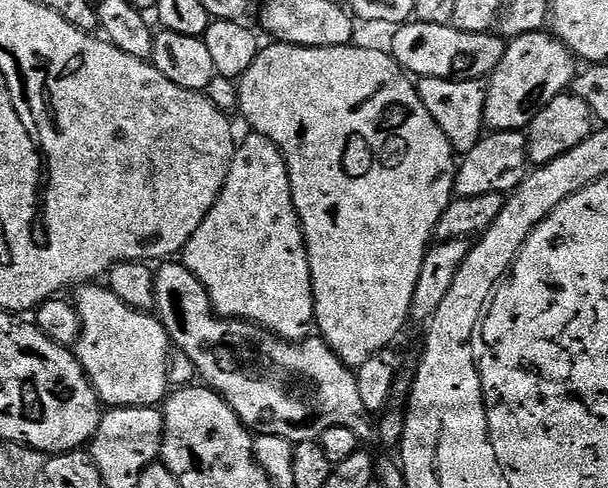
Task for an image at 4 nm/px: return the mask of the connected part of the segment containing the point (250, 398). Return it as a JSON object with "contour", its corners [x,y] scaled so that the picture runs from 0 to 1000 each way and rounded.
{"contour":[[[271,537],[257,551],[255,645],[278,686],[283,711],[308,725],[321,742],[336,785],[350,801],[363,805],[396,867],[423,893],[472,898],[484,914],[507,902],[526,904],[538,881],[564,873],[587,893],[600,914],[620,910],[623,895],[615,846],[597,832],[590,818],[590,791],[582,756],[572,754],[559,734],[526,693],[503,693],[487,701],[464,697],[462,691],[431,672],[428,664],[411,664],[406,656],[365,652],[350,635],[340,594],[298,537]]]}

